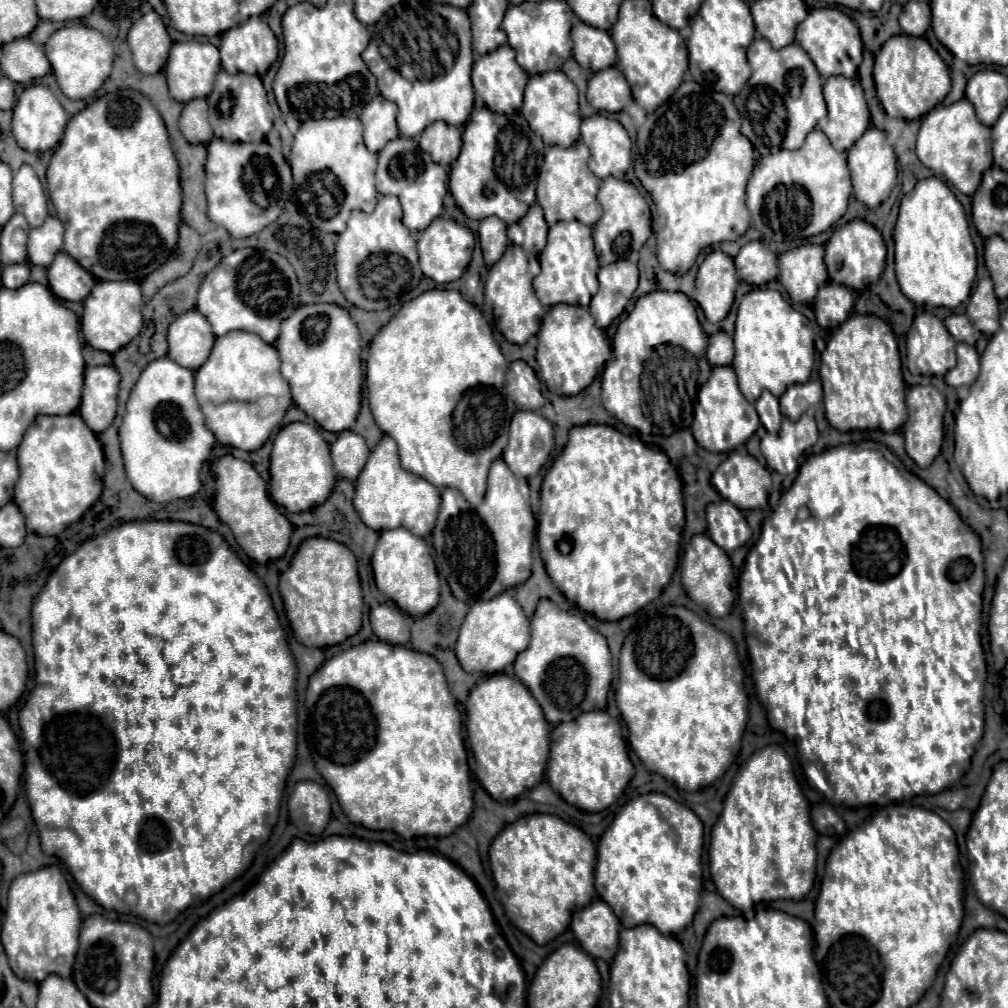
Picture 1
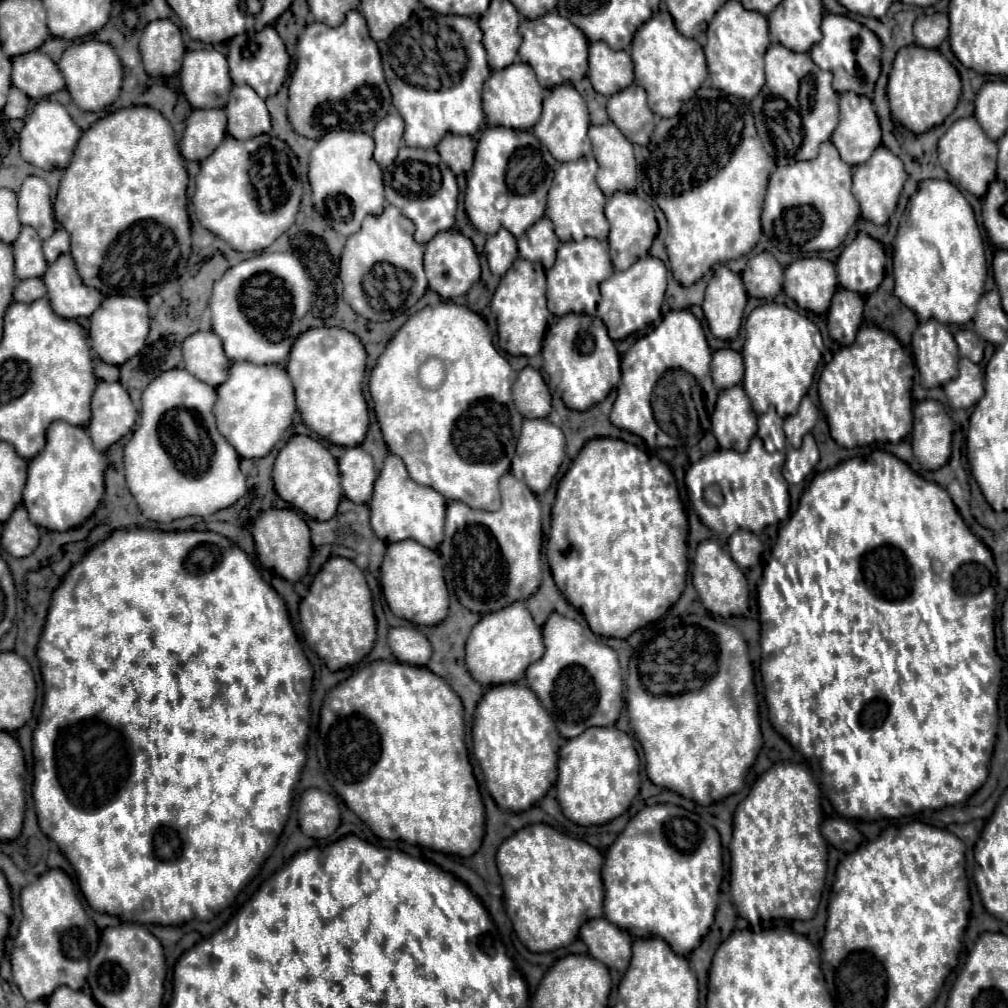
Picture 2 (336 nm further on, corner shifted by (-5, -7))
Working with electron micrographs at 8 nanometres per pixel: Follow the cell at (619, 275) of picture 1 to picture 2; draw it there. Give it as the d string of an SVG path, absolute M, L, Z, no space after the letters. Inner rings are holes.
M643 257L635 261L627 271L615 271L609 279L601 283L601 301L597 305L597 317L603 319L613 341L619 341L649 323L653 323L661 313L661 301L665 297L667 269L661 259Z

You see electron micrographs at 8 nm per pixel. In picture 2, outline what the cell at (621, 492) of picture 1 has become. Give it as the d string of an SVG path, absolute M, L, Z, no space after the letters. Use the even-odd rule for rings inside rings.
M609 437L591 439L579 451L579 455L571 463L565 477L559 481L557 497L555 497L555 503L553 503L553 509L551 509L551 517L553 517L553 525L551 525L551 533L549 533L549 541L547 541L547 559L549 559L551 571L553 571L553 579L559 587L559 591L565 595L565 599L585 615L589 627L597 635L621 637L621 639L629 637L639 627L663 617L671 609L671 605L679 599L679 595L683 593L685 579L687 579L687 555L685 553L687 553L687 536L689 533L688 514L682 502L679 501L677 483L675 483L675 477L673 477L671 469L661 459L657 459L655 455L653 455L653 461L651 461L651 457L645 451L641 451L635 445L625 443L621 439L609 439Z

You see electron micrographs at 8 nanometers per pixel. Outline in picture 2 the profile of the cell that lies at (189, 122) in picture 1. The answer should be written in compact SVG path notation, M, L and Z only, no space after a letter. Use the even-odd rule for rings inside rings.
M223 109L191 111L179 145L181 155L187 161L203 161L207 155L211 155L211 151L215 151L219 141L223 141L225 127L227 127L227 117Z

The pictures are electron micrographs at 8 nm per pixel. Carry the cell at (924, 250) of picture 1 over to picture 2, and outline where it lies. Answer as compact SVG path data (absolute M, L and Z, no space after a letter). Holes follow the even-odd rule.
M927 179L919 183L917 193L911 195L907 209L901 217L899 231L893 247L893 277L895 277L895 295L903 305L911 307L919 319L937 319L947 325L961 325L973 319L973 309L983 295L987 275L985 251L981 233L973 215L971 205L961 195L961 191L943 179Z

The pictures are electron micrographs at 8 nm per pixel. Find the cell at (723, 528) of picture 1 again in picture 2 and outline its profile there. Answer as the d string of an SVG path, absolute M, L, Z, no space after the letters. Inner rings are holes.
M737 529L737 531L729 537L729 541L727 541L727 549L729 549L729 555L735 559L735 563L737 563L741 569L747 569L747 567L759 563L763 545L761 545L759 537L753 535L751 531Z

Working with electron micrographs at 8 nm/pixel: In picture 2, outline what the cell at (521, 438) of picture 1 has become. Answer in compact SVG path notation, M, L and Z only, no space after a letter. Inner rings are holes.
M525 419L523 421L523 431L517 439L515 457L511 461L511 473L517 479L525 479L525 485L535 493L541 495L549 489L553 477L559 471L559 465L563 463L565 457L565 435L563 431L549 423L547 419Z

